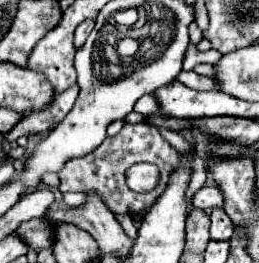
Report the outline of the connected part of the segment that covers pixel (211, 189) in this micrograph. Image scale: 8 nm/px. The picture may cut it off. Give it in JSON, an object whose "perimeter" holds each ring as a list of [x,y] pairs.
{"perimeter":[[[204,186],[194,194],[192,202],[194,202],[194,208],[206,210],[206,212],[212,208],[222,208],[222,202],[224,202],[222,190],[220,186]]]}

